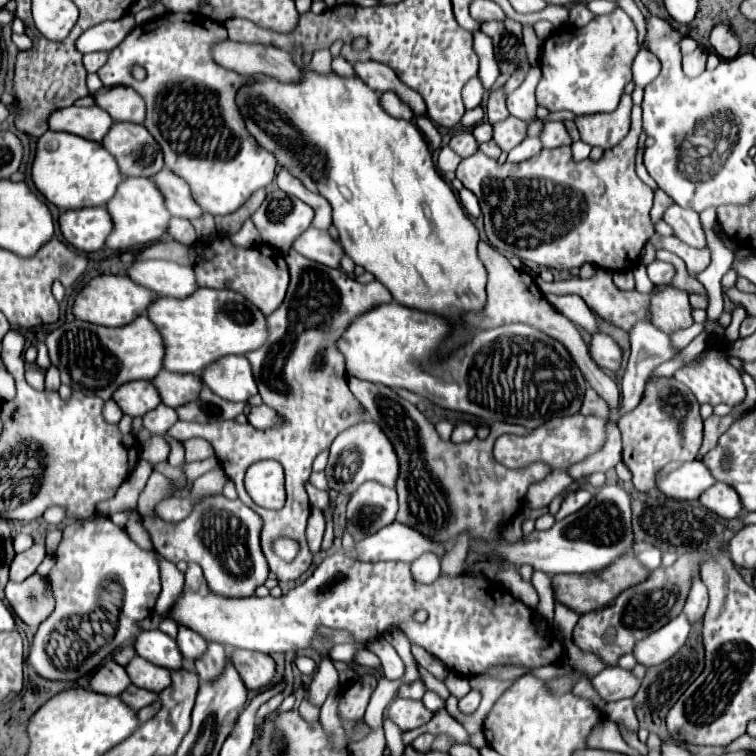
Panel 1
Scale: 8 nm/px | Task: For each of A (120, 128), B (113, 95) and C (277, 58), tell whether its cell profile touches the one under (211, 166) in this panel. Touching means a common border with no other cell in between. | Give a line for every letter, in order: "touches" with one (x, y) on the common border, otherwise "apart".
A: touches (156, 142)
B: touches (136, 94)
C: touches (222, 65)

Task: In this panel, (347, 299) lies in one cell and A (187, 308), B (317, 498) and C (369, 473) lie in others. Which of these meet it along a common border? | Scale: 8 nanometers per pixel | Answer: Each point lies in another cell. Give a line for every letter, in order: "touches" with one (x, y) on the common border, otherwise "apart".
A: touches (264, 338)
B: touches (307, 492)
C: touches (344, 429)

